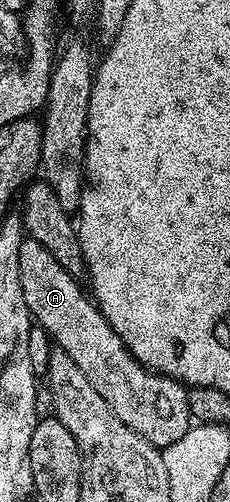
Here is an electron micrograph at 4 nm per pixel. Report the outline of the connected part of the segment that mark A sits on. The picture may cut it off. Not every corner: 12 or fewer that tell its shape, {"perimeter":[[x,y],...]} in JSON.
{"perimeter":[[31,239],[33,322],[110,411],[161,451],[194,424],[185,386],[150,371]]}

